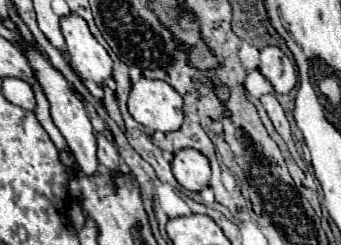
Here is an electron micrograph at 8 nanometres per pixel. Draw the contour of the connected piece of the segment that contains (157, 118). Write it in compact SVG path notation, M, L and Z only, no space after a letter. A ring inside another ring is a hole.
M146 77L132 85L128 111L150 131L178 131L184 121L182 97L166 81L152 81Z

